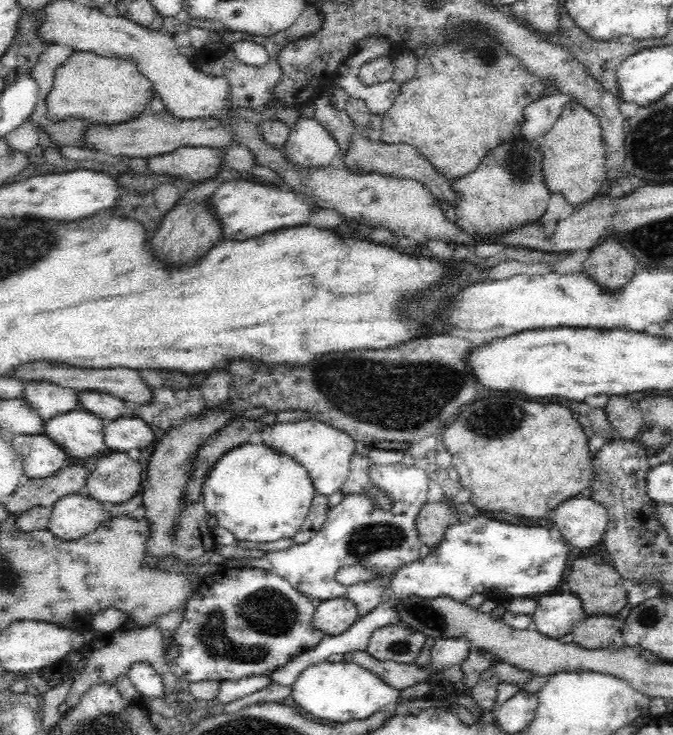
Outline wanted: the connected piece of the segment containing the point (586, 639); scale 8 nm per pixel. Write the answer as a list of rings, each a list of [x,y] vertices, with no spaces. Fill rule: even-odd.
[[[594,616],[586,617],[572,629],[573,642],[586,650],[598,650],[609,647],[613,642],[614,617]]]

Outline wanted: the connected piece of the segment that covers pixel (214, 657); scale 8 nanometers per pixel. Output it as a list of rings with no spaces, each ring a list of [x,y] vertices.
[[[222,568],[199,582],[165,656],[172,673],[185,684],[274,673],[322,640],[324,632],[313,625],[314,612],[312,603],[276,573]]]

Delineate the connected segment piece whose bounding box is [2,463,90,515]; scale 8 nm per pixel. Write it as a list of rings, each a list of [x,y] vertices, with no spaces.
[[[71,463],[48,478],[24,479],[2,502],[15,515],[34,507],[52,508],[64,495],[85,493],[89,474],[89,469]]]

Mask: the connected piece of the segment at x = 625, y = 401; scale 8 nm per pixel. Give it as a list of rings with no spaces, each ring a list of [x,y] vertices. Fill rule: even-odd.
[[[629,396],[610,397],[603,410],[607,414],[607,420],[613,427],[617,438],[638,439],[643,414],[637,403]]]

